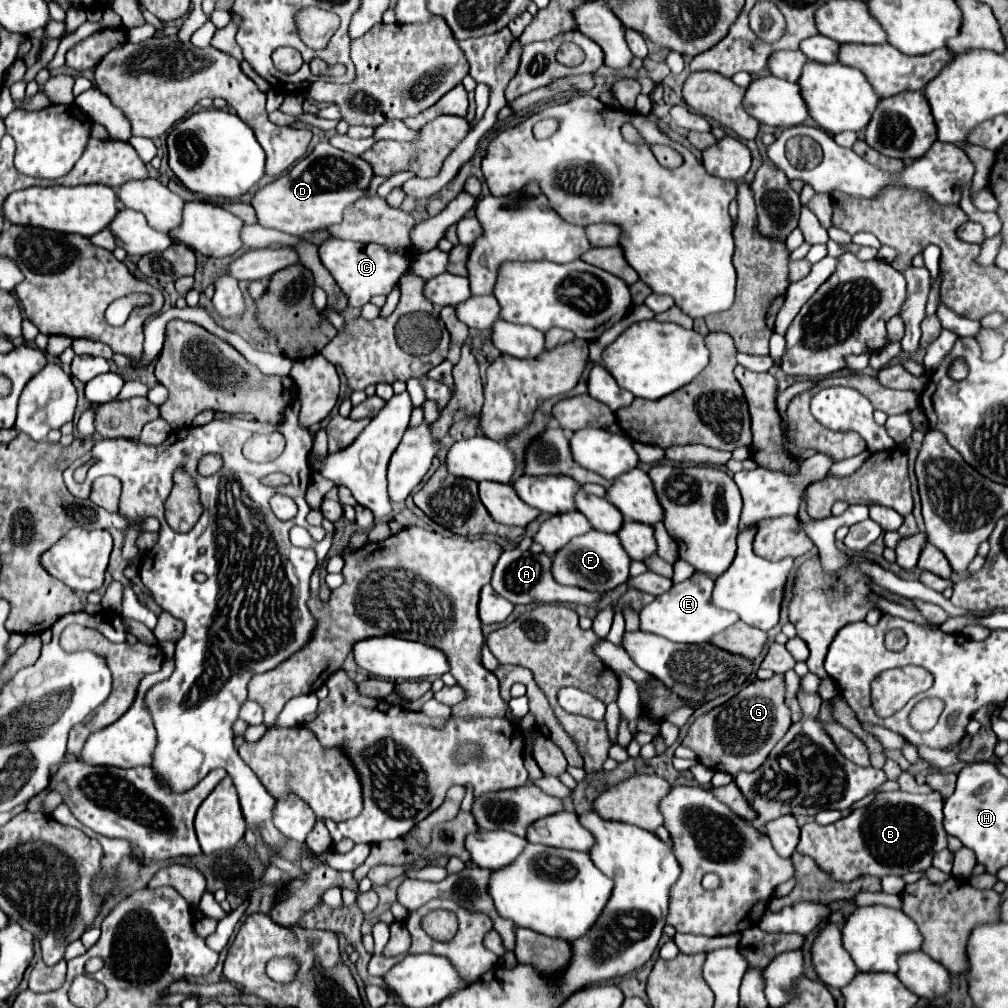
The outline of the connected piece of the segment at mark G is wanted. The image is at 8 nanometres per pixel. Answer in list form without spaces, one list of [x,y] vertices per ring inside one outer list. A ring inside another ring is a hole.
[[[774,674],[770,680],[752,682],[726,704],[698,716],[682,744],[692,748],[698,754],[698,760],[710,770],[722,770],[730,776],[736,776],[742,770],[754,772],[792,724],[790,708],[784,704],[784,692],[786,682],[782,674]]]

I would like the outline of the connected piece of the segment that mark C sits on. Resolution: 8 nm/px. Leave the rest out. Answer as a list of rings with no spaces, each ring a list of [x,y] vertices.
[[[330,238],[328,242],[324,242],[318,248],[318,254],[324,268],[332,274],[336,284],[350,298],[352,308],[362,308],[376,294],[386,296],[394,288],[402,272],[408,270],[410,264],[406,252],[390,252],[390,248],[382,248],[380,244],[360,244],[352,240],[340,240],[340,238]]]

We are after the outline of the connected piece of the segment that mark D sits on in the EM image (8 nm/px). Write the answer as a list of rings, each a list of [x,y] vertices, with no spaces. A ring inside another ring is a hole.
[[[320,142],[312,154],[302,158],[286,174],[264,184],[252,196],[250,204],[256,210],[260,226],[302,236],[306,232],[326,230],[332,224],[340,224],[344,208],[356,198],[366,196],[372,176],[374,172],[370,164],[360,156],[332,148],[328,142]]]

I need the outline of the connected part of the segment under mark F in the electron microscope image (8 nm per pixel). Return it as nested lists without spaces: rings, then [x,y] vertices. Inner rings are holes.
[[[598,530],[586,532],[586,536],[578,536],[576,540],[570,540],[562,552],[556,552],[552,556],[552,572],[554,580],[558,584],[586,588],[588,592],[608,592],[628,580],[628,566],[630,556],[622,548],[616,534],[606,534]]]

